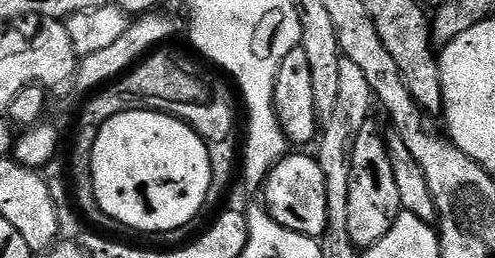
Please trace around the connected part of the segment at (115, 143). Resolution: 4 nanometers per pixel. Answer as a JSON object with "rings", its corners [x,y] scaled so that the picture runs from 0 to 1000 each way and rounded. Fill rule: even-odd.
{"rings":[[[287,415],[255,419],[240,446],[216,461],[204,500],[194,504],[190,585],[184,601],[182,655],[188,667],[188,764],[198,775],[198,795],[212,822],[214,845],[222,860],[238,857],[244,872],[255,872],[261,888],[279,888],[285,903],[341,903],[347,907],[362,880],[396,860],[398,822],[416,806],[414,775],[422,752],[422,729],[430,705],[430,616],[422,605],[422,566],[418,550],[384,488],[374,481],[364,457],[347,450],[335,434],[319,434],[315,422]]]}

